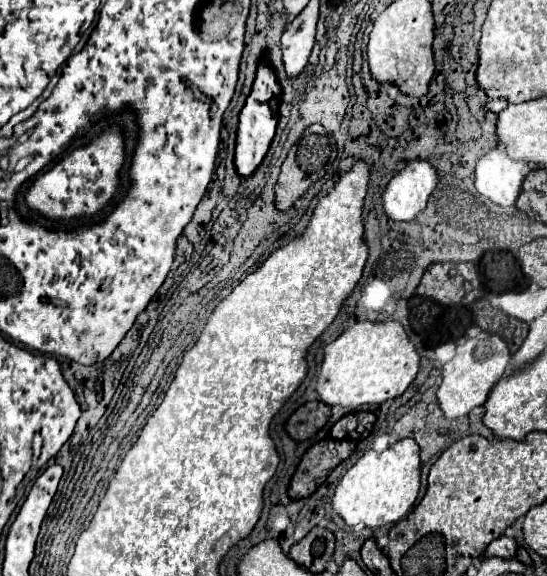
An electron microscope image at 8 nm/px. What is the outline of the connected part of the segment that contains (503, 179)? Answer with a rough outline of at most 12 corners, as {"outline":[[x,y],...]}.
{"outline":[[500,146],[480,158],[474,186],[484,200],[515,206],[530,164]]}

